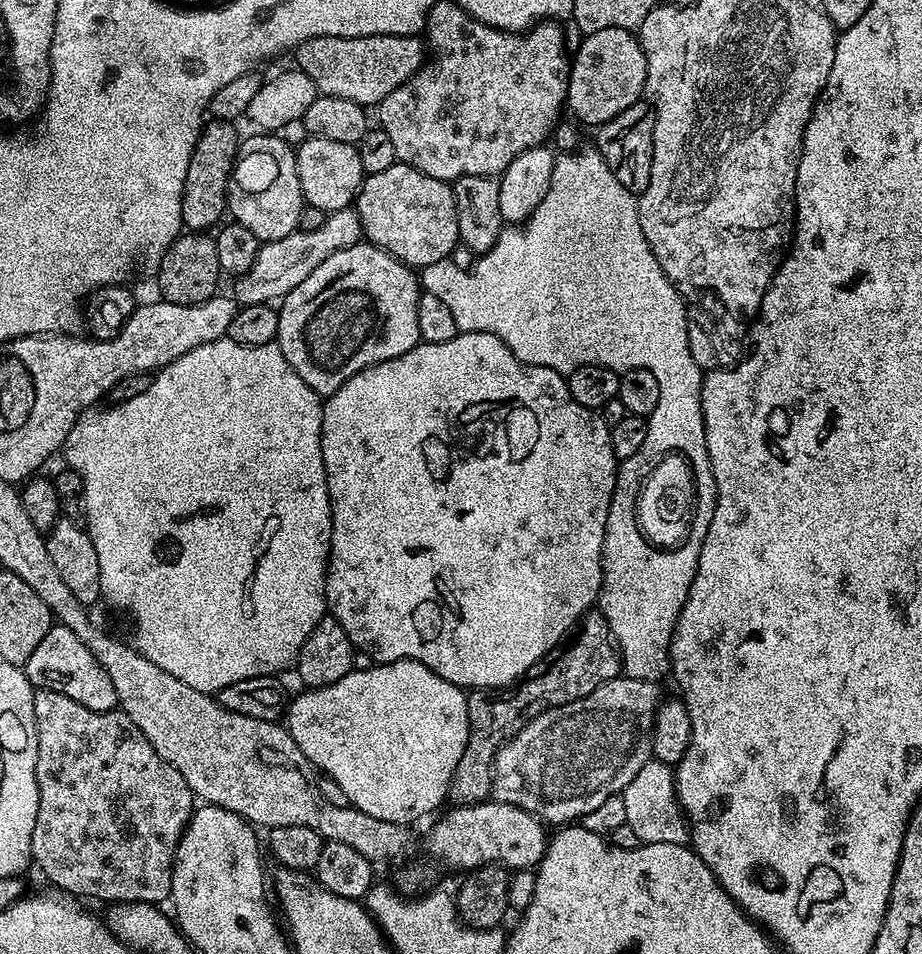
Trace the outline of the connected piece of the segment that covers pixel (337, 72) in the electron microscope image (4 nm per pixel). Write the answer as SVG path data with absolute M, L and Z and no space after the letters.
M419 35L414 36L363 36L338 38L315 36L296 45L295 67L314 82L317 93L334 98L350 98L365 106L379 106L386 94L394 94L398 86L407 82L424 65L426 44Z

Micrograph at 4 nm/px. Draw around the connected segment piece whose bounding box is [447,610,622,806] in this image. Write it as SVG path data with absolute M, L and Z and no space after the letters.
M589 611L579 621L578 631L571 640L572 645L553 662L549 672L544 672L541 676L529 675L511 690L504 690L499 694L493 694L487 688L467 693L468 741L448 784L447 799L452 800L453 805L480 804L491 797L492 764L496 760L496 751L529 720L548 708L586 698L586 694L602 686L602 682L610 682L615 676L621 675L620 653L616 650L612 632L600 611Z

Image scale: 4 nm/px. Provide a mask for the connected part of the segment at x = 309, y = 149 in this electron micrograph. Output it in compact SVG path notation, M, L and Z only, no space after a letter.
M308 136L295 149L298 182L304 195L304 203L318 206L324 213L337 212L349 207L355 201L360 185L364 183L360 149L355 144L334 142L331 138Z

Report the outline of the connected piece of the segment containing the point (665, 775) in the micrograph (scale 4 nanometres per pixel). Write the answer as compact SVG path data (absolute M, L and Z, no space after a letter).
M655 758L646 762L642 770L622 793L628 824L642 844L688 844L690 833L684 812L676 801L676 777L673 769Z

